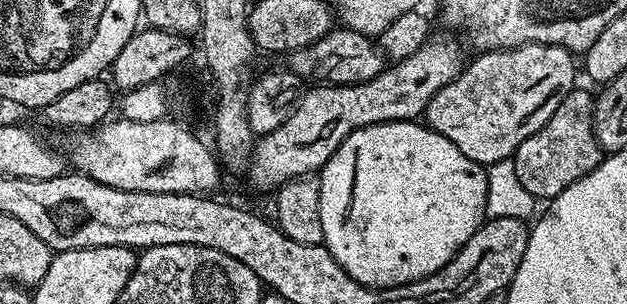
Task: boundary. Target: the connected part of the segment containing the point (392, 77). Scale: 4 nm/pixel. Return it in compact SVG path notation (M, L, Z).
M428 41L424 43L421 49L417 49L417 53L413 53L409 57L398 60L394 65L388 66L377 77L373 77L369 81L364 83L349 83L346 85L315 85L310 89L312 91L304 90L300 94L296 104L291 108L291 112L288 113L287 119L281 125L277 125L277 129L270 131L268 135L262 136L258 140L259 144L254 144L253 150L249 155L249 182L256 187L259 191L268 191L268 193L274 192L276 189L283 186L284 183L290 182L291 179L302 179L304 177L311 177L316 174L325 164L329 161L329 157L333 157L333 153L341 144L345 141L345 137L349 137L349 133L353 133L357 129L362 127L368 127L374 123L393 123L396 121L413 121L419 116L424 114L429 101L432 99L440 89L447 83L450 83L453 78L453 70L451 71L451 55L447 51L442 51L434 41Z

